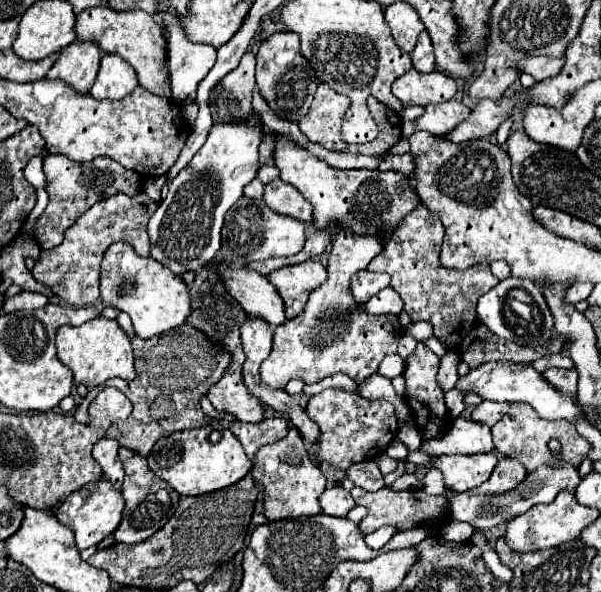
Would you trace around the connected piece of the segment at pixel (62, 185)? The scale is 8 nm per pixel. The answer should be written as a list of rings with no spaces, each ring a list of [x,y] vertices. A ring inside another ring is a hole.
[[[46,155],[44,175],[46,175],[46,191],[50,195],[50,203],[44,209],[44,213],[38,217],[34,227],[34,239],[42,251],[54,249],[56,245],[60,245],[66,229],[74,225],[76,219],[84,211],[88,211],[94,203],[116,193],[134,197],[142,189],[142,177],[136,171],[126,169],[108,157],[96,157],[90,163],[78,163],[64,155]]]

